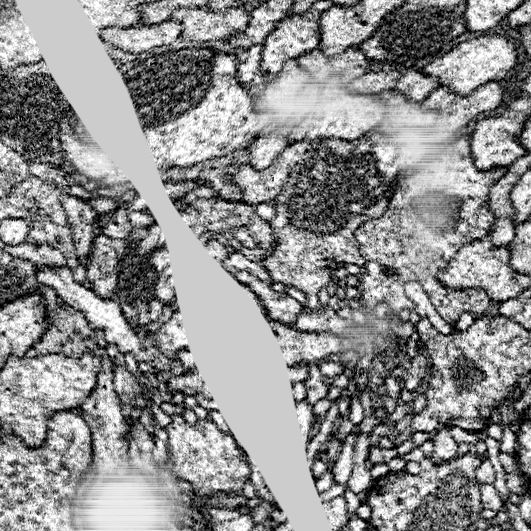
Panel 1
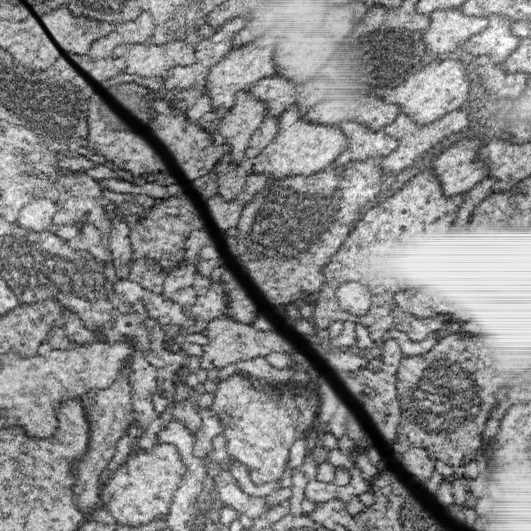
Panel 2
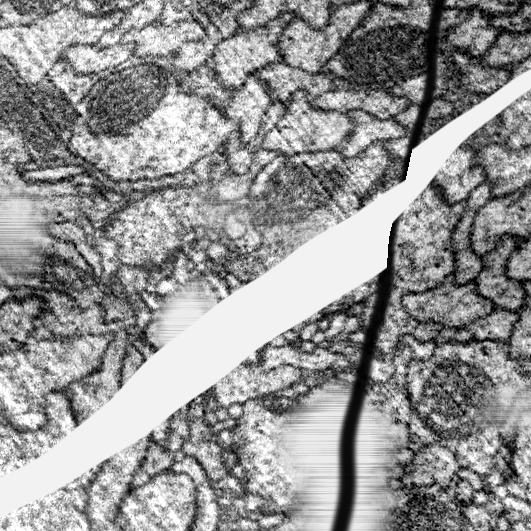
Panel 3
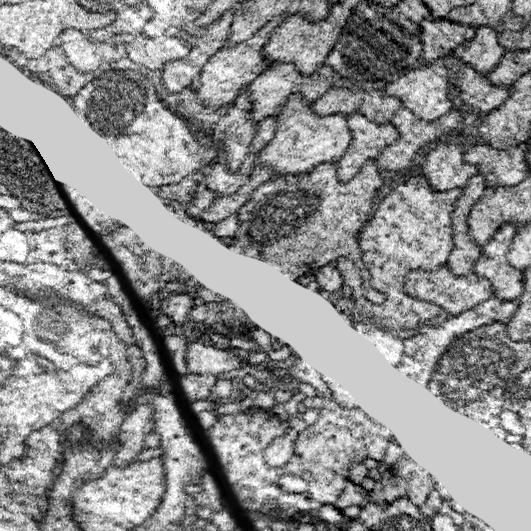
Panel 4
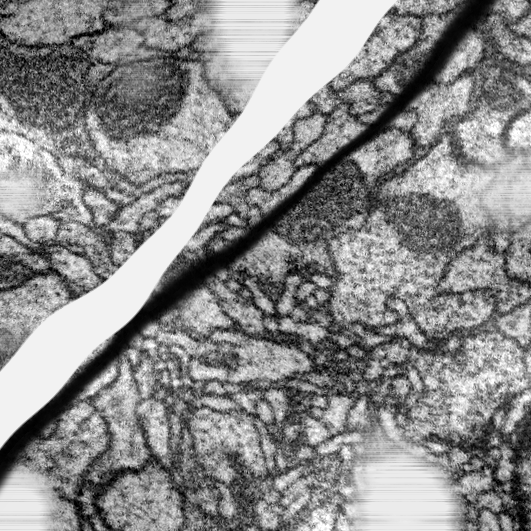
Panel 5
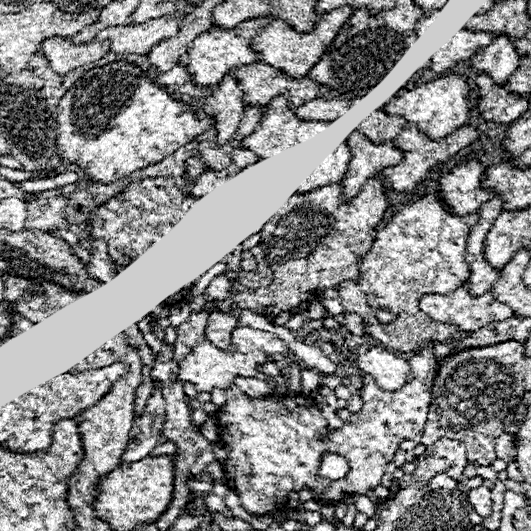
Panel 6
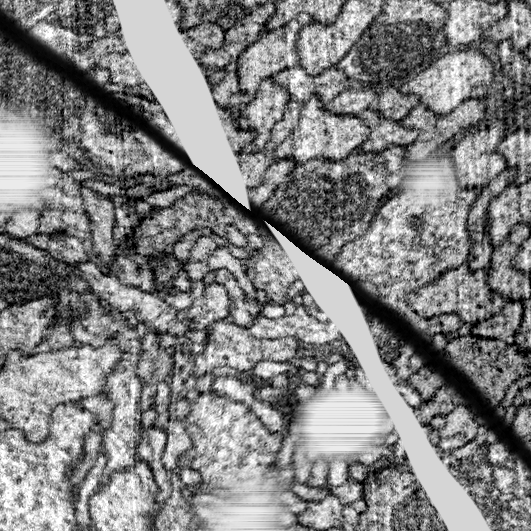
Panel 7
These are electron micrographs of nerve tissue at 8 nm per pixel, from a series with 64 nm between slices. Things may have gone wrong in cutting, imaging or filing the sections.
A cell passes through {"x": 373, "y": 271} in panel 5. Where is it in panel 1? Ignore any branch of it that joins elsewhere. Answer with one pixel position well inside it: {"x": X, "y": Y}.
{"x": 446, "y": 206}

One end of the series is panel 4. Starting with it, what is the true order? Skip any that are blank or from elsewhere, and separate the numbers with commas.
4, 6, 3, 2, 7, 1, 5

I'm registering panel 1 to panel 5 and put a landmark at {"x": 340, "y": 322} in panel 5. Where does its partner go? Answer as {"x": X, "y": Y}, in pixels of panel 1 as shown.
{"x": 368, "y": 305}

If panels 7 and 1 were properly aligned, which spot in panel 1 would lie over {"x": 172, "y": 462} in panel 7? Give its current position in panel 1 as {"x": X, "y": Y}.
{"x": 165, "y": 467}

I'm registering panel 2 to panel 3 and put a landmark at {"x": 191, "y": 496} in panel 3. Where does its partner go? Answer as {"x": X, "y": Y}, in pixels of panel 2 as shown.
{"x": 175, "y": 465}

